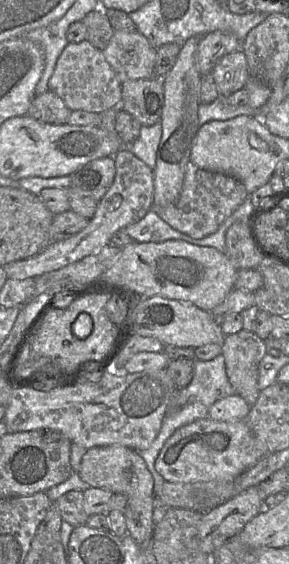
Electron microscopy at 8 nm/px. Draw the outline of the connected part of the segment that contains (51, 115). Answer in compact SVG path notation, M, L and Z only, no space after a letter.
M48 90L34 97L27 115L44 123L60 125L68 122L70 113L65 102Z

